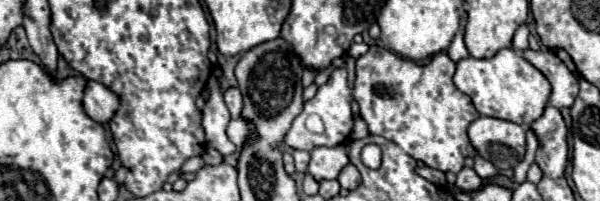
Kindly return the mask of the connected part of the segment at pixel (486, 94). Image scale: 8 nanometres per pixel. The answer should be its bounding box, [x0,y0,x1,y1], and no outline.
[454,49,552,127]

